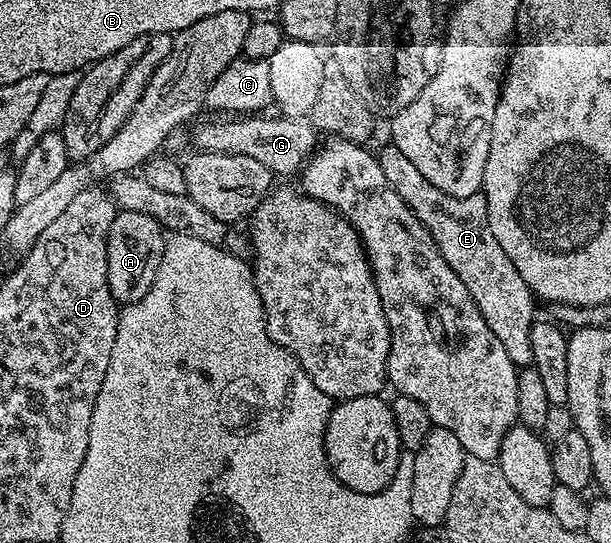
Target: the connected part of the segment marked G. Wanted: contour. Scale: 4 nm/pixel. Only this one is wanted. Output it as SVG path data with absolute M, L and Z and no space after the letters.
M221 117L218 123L205 123L193 133L194 148L207 153L246 155L273 172L274 176L296 176L319 146L319 132L305 119L265 119L269 117Z

